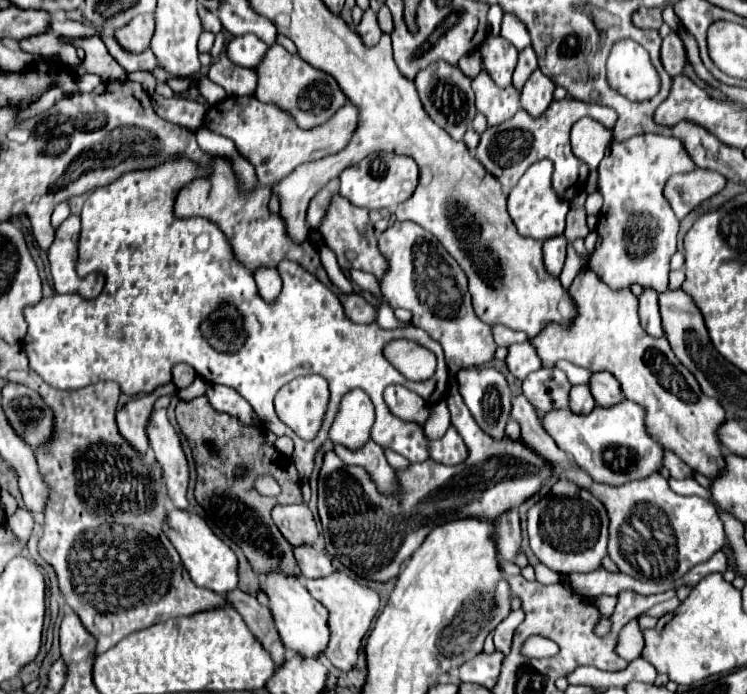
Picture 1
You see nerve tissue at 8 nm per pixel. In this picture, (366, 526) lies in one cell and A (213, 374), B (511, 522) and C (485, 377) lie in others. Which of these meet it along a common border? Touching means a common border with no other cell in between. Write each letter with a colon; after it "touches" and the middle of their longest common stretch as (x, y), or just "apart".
A: touches (447, 389)
B: touches (506, 511)
C: touches (472, 415)

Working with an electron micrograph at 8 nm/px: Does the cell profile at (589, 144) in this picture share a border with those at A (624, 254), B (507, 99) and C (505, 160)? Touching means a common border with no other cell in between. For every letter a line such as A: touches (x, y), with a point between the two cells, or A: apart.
A: touches (604, 153)
B: apart
C: touches (570, 143)

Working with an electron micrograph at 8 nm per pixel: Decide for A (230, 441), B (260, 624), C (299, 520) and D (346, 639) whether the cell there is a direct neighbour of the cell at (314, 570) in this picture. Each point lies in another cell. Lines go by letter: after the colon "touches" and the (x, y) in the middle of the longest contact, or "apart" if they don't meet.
A: touches (297, 563)
B: apart
C: touches (305, 544)
D: touches (321, 576)

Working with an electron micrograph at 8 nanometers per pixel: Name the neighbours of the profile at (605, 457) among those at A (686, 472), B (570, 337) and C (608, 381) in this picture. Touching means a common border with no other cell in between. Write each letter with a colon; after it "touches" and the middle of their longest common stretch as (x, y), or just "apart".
A: touches (663, 458)
B: touches (645, 421)
C: touches (609, 406)

